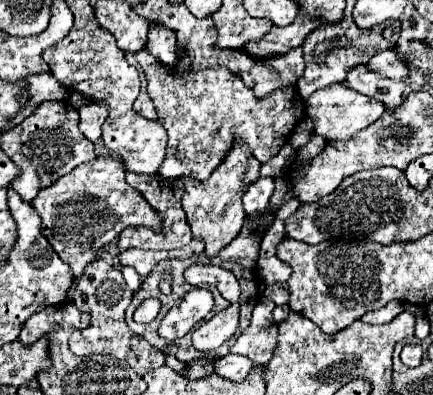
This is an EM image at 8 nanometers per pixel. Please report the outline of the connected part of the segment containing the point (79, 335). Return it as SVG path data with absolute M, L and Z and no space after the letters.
M102 259L92 261L76 281L70 295L72 301L76 301L78 311L82 313L82 323L70 337L70 349L74 355L92 355L92 353L112 355L120 361L126 361L138 375L144 375L164 365L164 353L154 345L150 345L144 337L130 331L130 327L126 325L124 311L132 301L132 293L120 269L108 265Z

